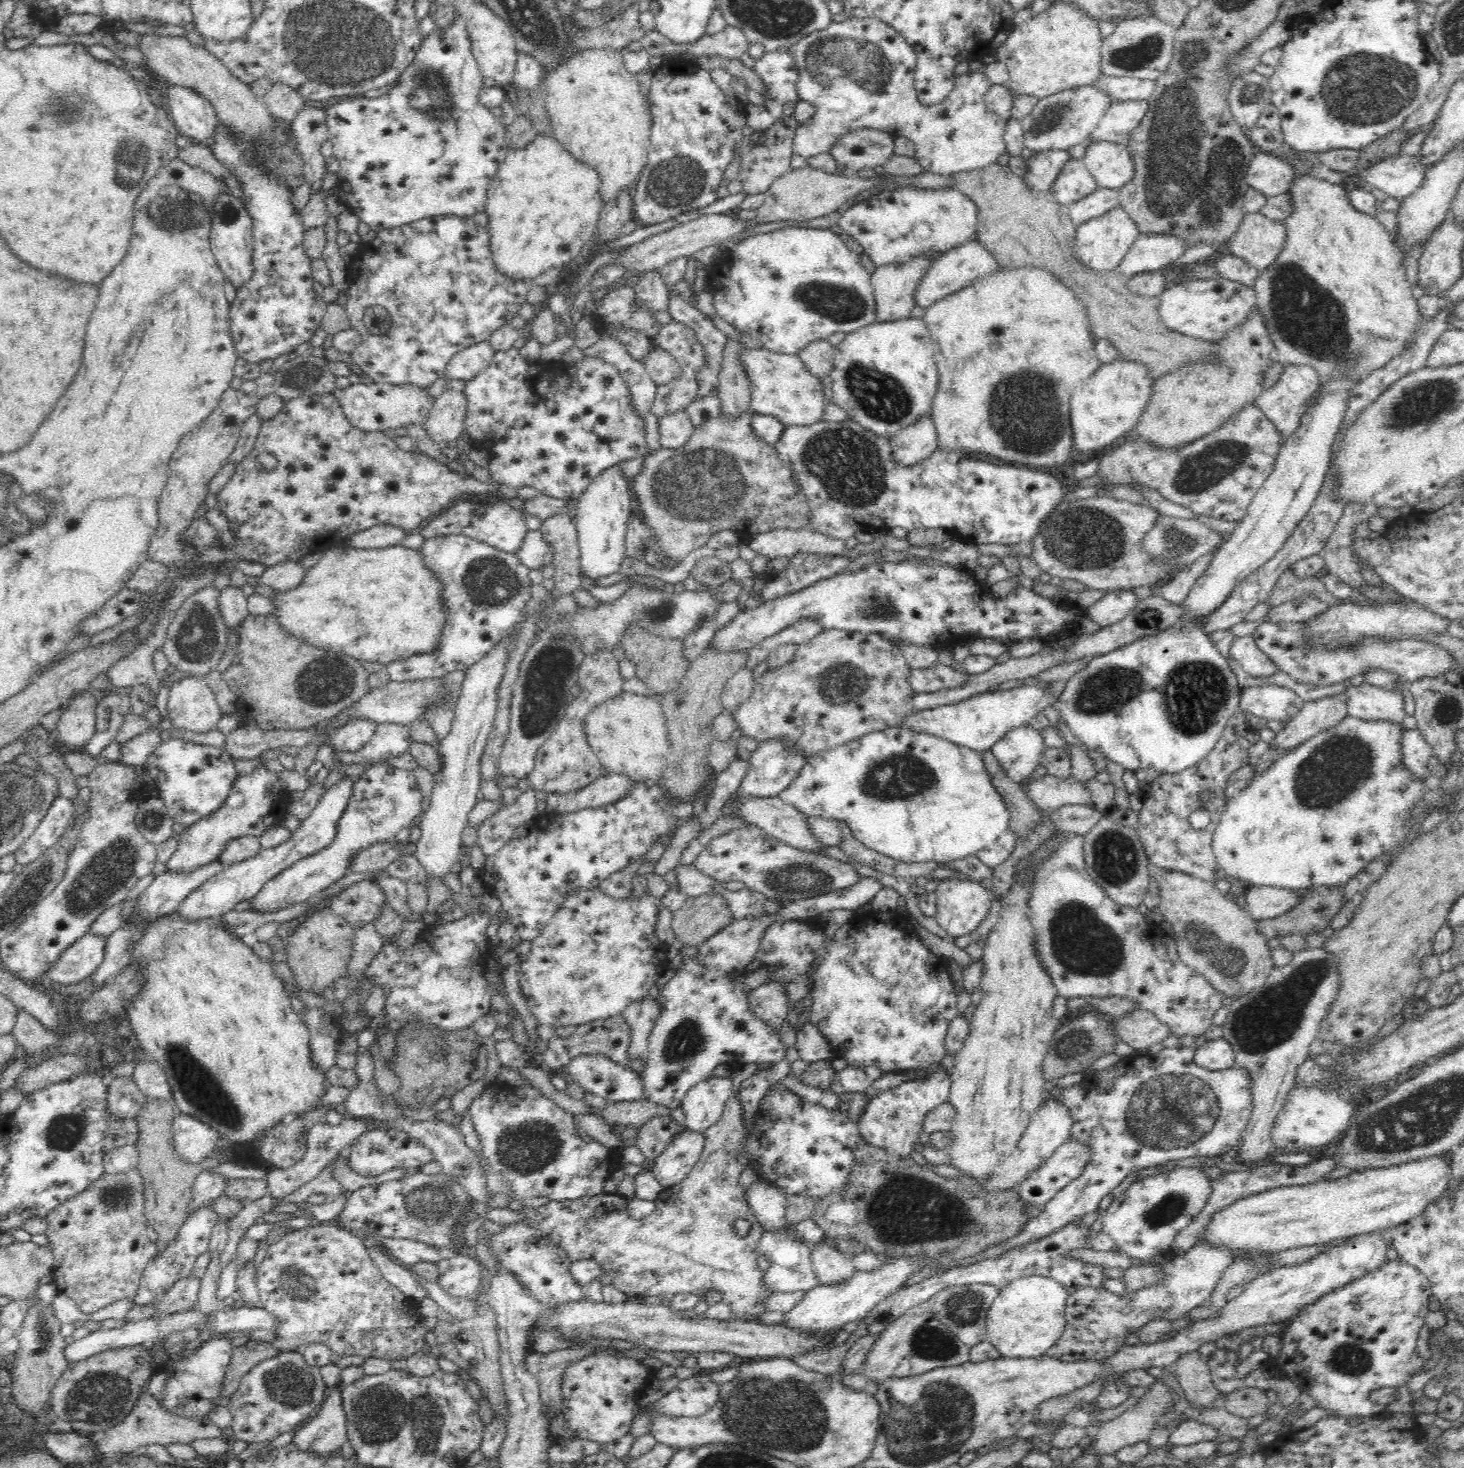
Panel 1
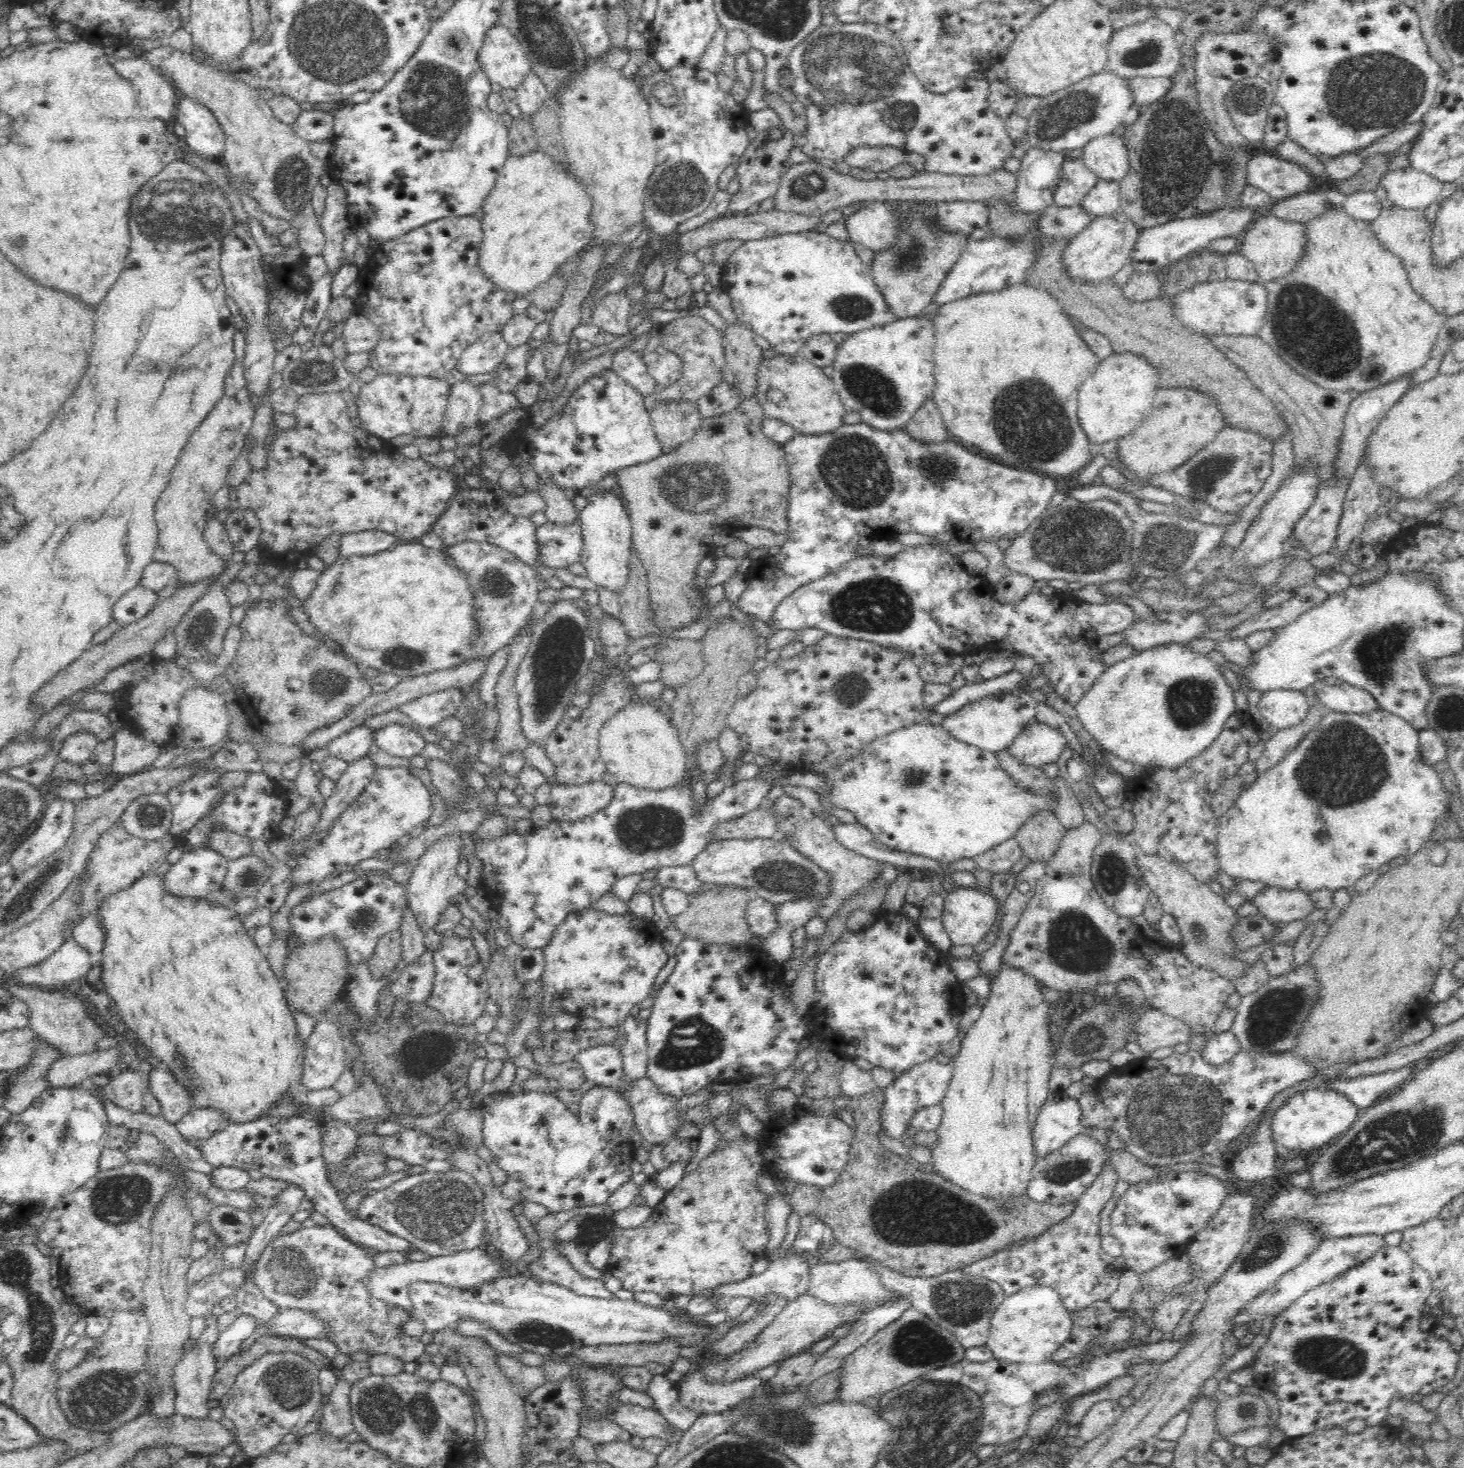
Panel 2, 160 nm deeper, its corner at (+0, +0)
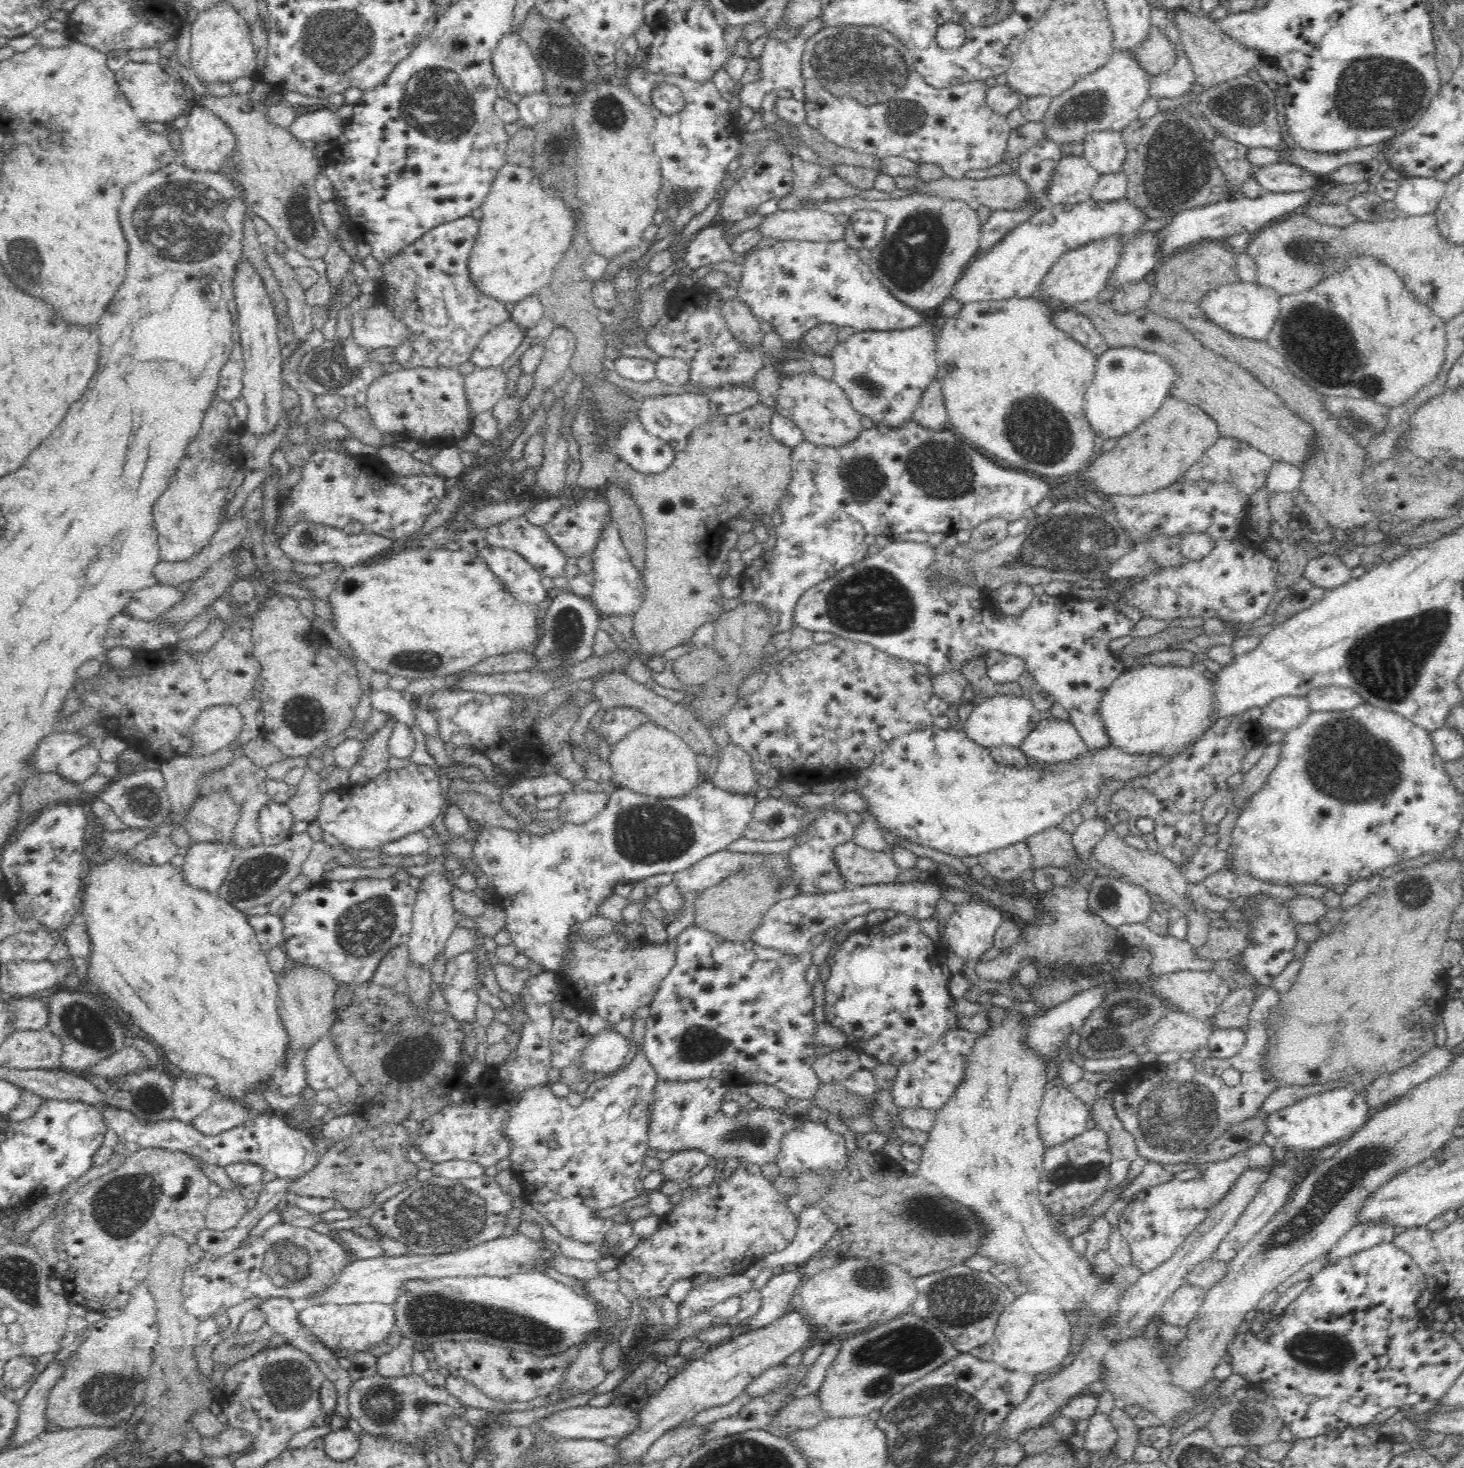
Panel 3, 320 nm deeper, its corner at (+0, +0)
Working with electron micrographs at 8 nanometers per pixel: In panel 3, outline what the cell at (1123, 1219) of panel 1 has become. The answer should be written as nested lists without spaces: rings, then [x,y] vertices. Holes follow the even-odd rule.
[[[1256,1144],[1244,1152],[1235,1154],[1228,1160],[1199,1163],[1201,1172],[1192,1180],[1172,1179],[1158,1186],[1150,1186],[1133,1196],[1119,1218],[1118,1230],[1129,1242],[1132,1265],[1143,1273],[1154,1270],[1168,1260],[1192,1231],[1204,1222],[1211,1208],[1218,1204],[1234,1186],[1234,1182],[1251,1168],[1252,1170],[1270,1170],[1276,1164],[1274,1152],[1269,1144]]]

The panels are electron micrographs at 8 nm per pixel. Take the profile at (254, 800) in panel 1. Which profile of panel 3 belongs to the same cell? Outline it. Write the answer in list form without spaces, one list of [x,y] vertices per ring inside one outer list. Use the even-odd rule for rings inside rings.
[[[270,800],[258,814],[258,826],[263,843],[270,846],[288,839],[292,835],[290,830],[294,822],[292,811],[286,803],[278,804]]]

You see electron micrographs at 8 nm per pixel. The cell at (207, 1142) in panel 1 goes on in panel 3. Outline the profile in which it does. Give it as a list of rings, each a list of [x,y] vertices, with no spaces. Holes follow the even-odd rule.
[[[217,1097],[191,1124],[205,1136],[217,1136],[244,1124],[248,1111],[252,1109],[245,1103]]]

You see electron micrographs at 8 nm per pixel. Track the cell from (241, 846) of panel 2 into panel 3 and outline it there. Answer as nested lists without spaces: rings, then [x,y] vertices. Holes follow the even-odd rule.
[[[212,792],[195,801],[183,826],[193,843],[234,843],[232,830],[238,818],[240,805],[227,792]]]

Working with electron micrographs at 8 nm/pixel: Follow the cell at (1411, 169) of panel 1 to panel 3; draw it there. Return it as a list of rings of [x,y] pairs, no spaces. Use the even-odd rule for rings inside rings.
[[[1432,178],[1400,180],[1399,189],[1393,198],[1395,206],[1410,216],[1432,214],[1445,193],[1445,183]]]

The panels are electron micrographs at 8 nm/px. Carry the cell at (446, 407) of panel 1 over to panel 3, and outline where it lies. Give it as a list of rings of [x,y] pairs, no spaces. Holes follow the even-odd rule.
[[[475,367],[464,377],[469,408],[474,417],[481,412],[493,410],[506,397],[507,372],[502,367]]]

